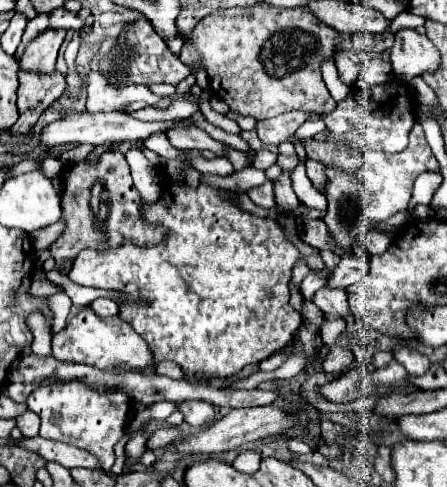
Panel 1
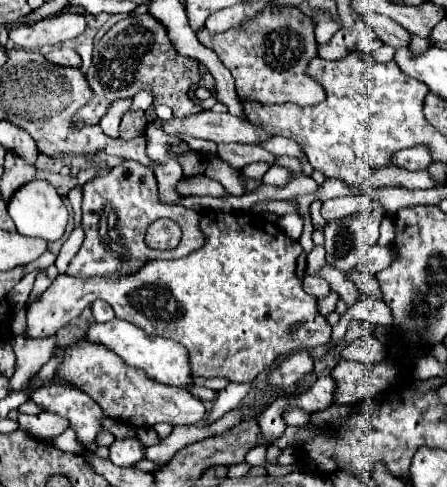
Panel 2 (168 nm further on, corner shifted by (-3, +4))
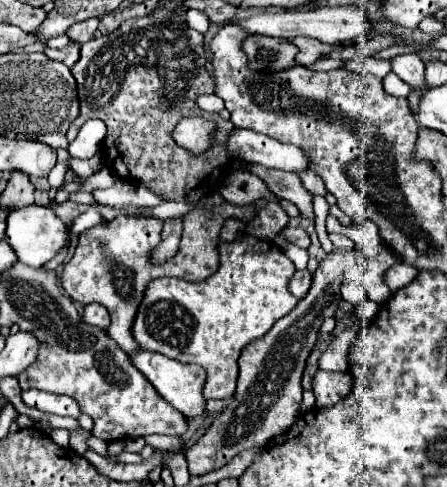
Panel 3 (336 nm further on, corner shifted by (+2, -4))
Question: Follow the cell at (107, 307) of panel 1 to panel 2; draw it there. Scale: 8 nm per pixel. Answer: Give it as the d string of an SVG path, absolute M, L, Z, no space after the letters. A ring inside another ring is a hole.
M96 300L92 304L92 314L94 314L96 322L108 322L114 318L114 310L104 300Z

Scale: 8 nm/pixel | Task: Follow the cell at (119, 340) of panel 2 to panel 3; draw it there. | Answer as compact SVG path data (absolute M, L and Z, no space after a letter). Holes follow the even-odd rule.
M141 350L135 356L131 356L131 362L141 368L143 376L155 386L155 390L175 408L179 410L185 418L195 418L195 416L203 416L205 414L205 404L207 400L203 398L203 386L207 380L207 374L201 366L193 366L193 364L181 364L177 360L171 360L167 356L159 356L157 352L149 352L149 350Z

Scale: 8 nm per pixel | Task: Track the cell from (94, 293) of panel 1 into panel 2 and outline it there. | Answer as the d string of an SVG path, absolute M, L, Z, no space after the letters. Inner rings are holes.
M81 224L78 228L75 228L72 231L67 241L62 245L55 261L55 265L60 274L66 272L72 256L74 256L80 249L84 236L85 234Z

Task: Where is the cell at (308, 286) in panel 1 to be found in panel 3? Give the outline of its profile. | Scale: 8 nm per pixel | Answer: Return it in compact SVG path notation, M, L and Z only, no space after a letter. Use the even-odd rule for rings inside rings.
M283 228L283 230L281 230L281 236L283 236L287 242L291 242L291 244L295 244L295 246L299 246L299 248L309 248L309 244L311 244L307 232L301 230L301 228Z

